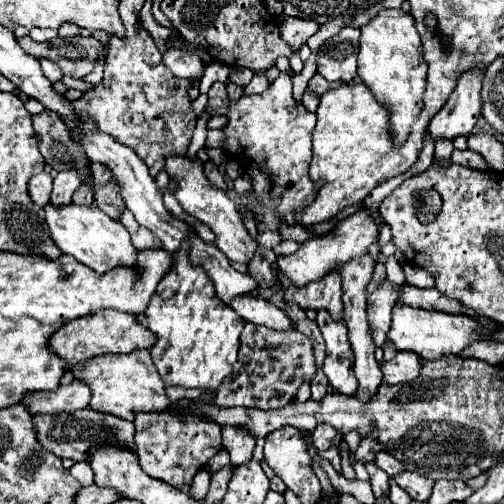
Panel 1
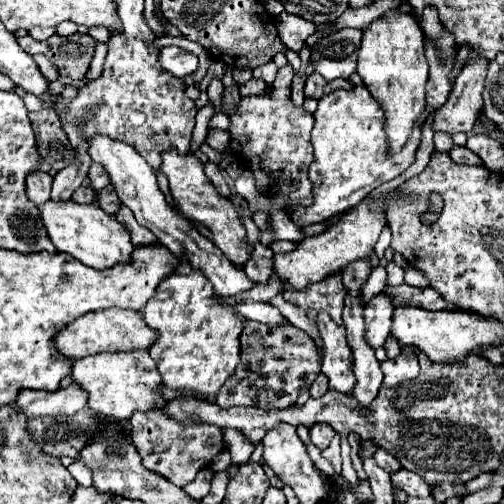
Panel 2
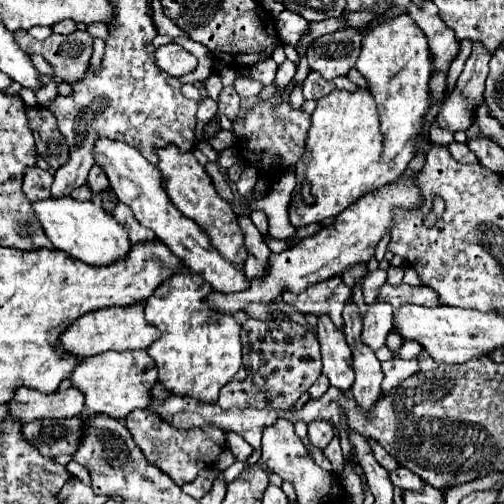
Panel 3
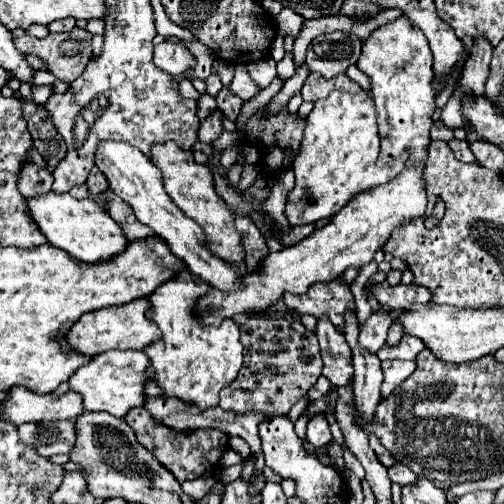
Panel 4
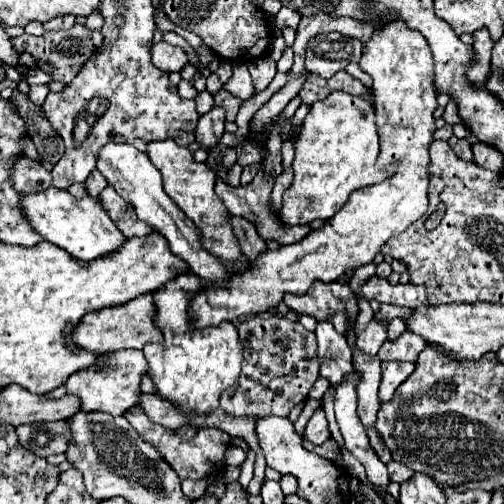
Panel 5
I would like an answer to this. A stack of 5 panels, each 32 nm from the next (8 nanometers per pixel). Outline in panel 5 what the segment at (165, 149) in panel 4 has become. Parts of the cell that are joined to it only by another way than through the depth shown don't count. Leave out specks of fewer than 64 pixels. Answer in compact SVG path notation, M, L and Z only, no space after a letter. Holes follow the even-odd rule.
M164 140L164 142L148 144L148 158L162 172L166 194L202 230L202 246L210 254L214 254L214 256L218 256L222 260L236 262L242 256L242 250L238 246L238 240L236 240L232 224L230 224L230 212L226 210L224 202L214 192L216 174L206 164L196 162L192 152L188 148L180 148L174 140Z

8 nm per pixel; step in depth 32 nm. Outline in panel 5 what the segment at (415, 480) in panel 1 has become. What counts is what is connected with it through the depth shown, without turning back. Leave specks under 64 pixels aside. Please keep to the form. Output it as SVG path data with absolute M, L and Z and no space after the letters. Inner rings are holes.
M392 460L392 464L388 464L388 472L390 472L390 480L398 482L398 484L404 484L404 482L414 478L414 472L408 466L394 462L394 460Z

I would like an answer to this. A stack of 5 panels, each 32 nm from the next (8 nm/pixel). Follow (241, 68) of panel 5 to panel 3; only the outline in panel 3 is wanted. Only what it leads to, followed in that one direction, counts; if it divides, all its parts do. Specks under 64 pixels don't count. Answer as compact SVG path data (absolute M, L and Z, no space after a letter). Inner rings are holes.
M236 78L234 88L240 94L240 98L250 98L250 96L258 96L262 92L264 84L258 80L252 80L252 78Z

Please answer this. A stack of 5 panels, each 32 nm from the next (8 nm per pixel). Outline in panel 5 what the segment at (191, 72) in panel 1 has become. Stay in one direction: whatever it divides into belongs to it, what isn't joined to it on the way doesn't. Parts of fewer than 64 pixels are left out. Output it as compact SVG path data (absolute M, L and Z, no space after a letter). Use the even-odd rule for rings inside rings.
M158 42L152 48L152 62L156 68L164 70L164 72L180 72L184 66L190 64L188 54L182 50L178 50L176 46L168 44L168 42Z

